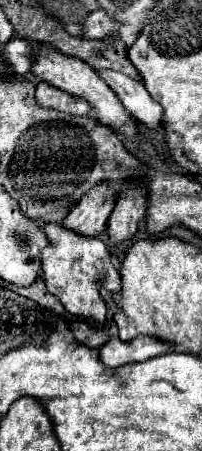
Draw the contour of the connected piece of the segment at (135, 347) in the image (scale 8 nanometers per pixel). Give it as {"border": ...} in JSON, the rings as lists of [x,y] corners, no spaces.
{"border":[[[113,336],[99,348],[99,360],[107,368],[117,368],[133,362],[145,362],[153,356],[161,356],[171,350],[173,346],[157,342],[155,338],[137,336],[133,342],[121,342],[117,336]]]}

